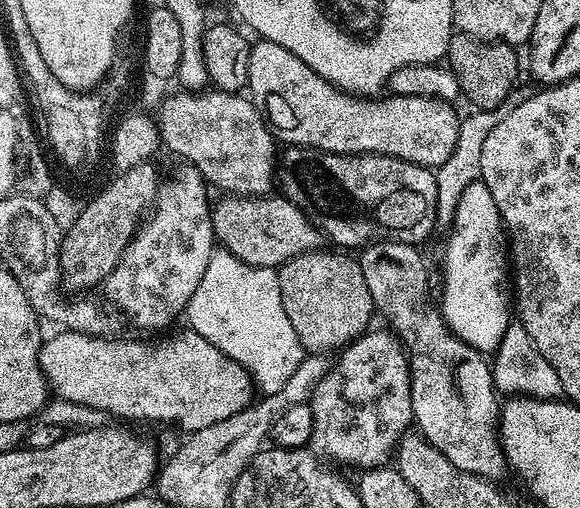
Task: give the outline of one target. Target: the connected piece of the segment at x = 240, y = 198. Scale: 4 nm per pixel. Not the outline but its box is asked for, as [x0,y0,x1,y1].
[211,194,324,268]

